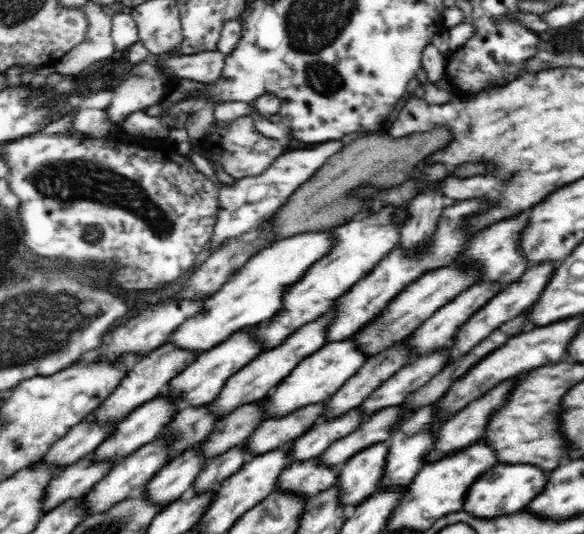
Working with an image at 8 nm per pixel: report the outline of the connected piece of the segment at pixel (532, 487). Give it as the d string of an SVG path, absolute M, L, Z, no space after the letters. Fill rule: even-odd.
M498 464L484 472L465 495L463 510L476 518L494 518L502 514L514 514L528 506L528 500L544 488L546 476L532 464Z

